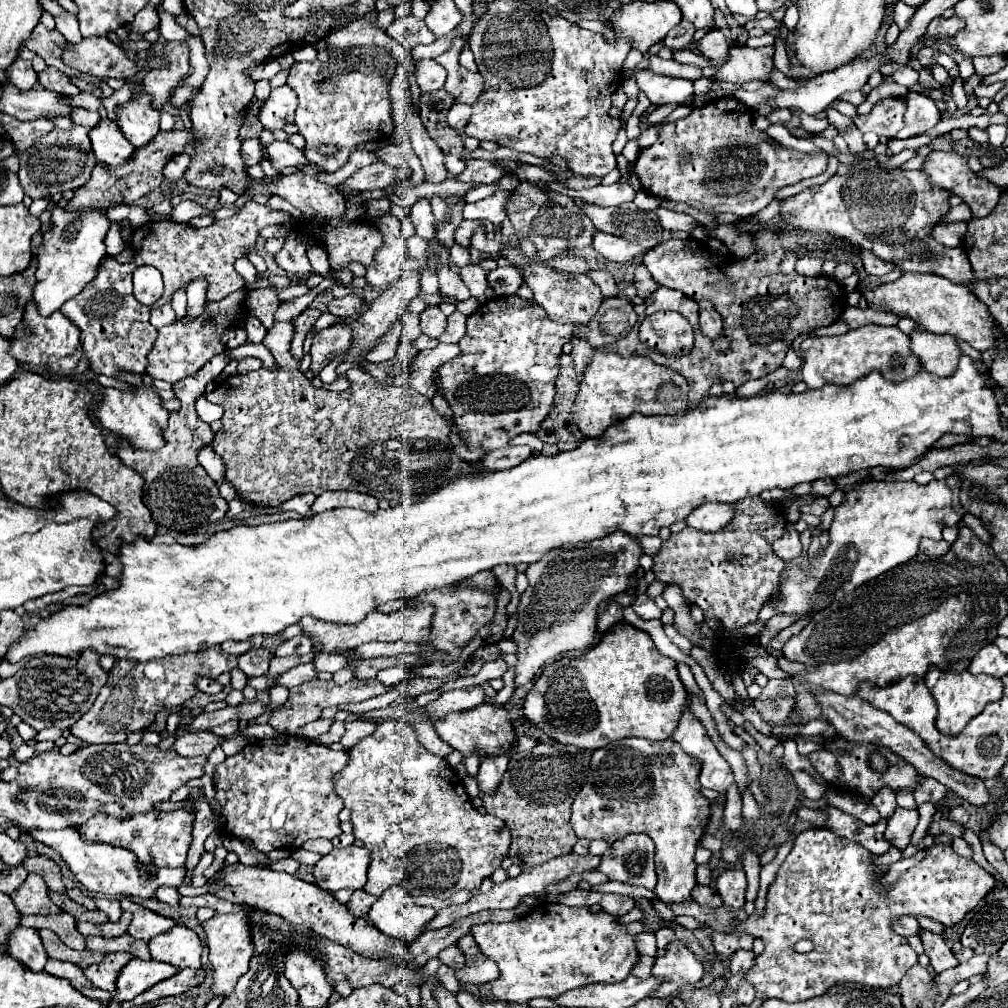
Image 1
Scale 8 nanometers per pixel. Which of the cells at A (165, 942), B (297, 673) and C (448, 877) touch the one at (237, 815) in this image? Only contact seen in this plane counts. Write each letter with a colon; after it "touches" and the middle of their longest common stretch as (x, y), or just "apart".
A: apart
B: apart
C: touches (335, 781)

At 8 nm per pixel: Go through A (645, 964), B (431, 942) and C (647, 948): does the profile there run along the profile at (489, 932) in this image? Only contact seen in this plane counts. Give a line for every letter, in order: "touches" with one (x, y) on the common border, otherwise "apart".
A: touches (635, 963)
B: touches (491, 921)
C: touches (635, 941)

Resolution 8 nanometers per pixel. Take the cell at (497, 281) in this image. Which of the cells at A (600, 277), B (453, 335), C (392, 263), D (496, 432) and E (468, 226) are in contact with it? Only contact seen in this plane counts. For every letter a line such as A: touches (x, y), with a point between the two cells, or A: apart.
A: apart
B: apart
C: apart
D: touches (506, 294)
E: apart

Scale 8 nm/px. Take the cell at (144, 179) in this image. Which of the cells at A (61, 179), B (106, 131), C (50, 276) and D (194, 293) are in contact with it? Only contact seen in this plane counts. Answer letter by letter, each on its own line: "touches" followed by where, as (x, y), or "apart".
A: touches (86, 180)
B: touches (125, 163)
C: touches (85, 209)
D: apart

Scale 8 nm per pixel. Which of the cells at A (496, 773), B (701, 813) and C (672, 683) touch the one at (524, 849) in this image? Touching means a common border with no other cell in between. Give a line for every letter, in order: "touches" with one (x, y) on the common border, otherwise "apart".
A: touches (500, 780)
B: touches (576, 796)
C: touches (570, 745)

